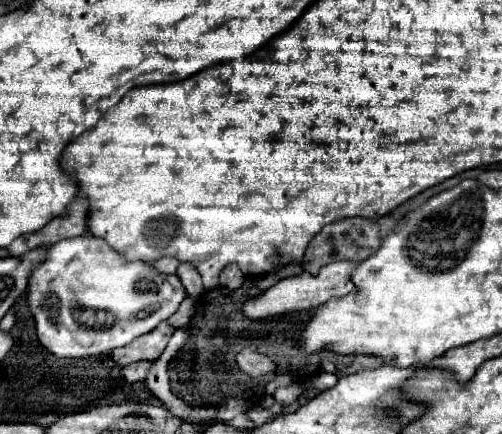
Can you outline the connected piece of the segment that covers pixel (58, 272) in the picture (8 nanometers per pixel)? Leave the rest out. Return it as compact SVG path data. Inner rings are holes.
M79 235L55 243L47 259L29 279L29 307L35 317L37 339L57 357L111 353L169 319L185 295L185 287L177 275L163 277L163 273L145 261L127 261L125 255L95 235ZM77 307L107 311L113 323L99 329L85 327L71 315L71 309Z

